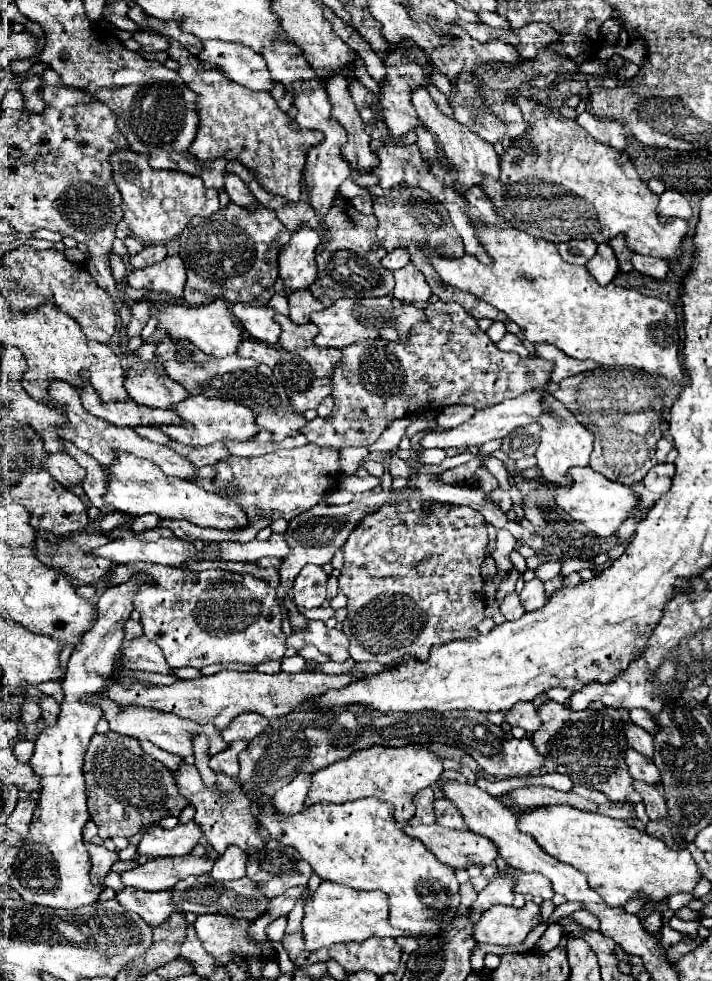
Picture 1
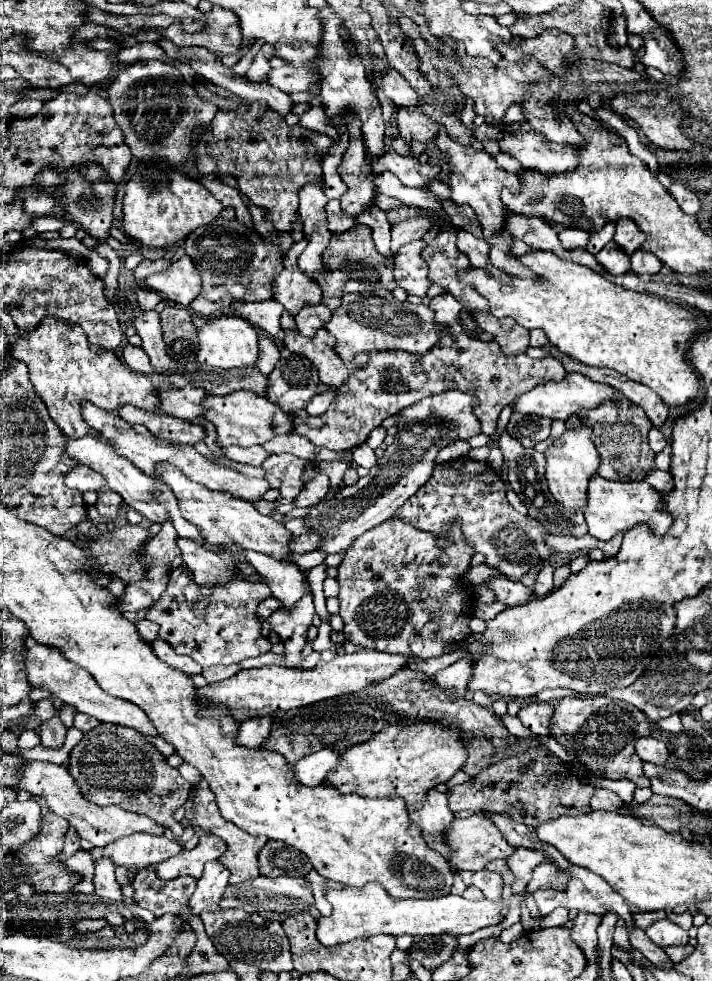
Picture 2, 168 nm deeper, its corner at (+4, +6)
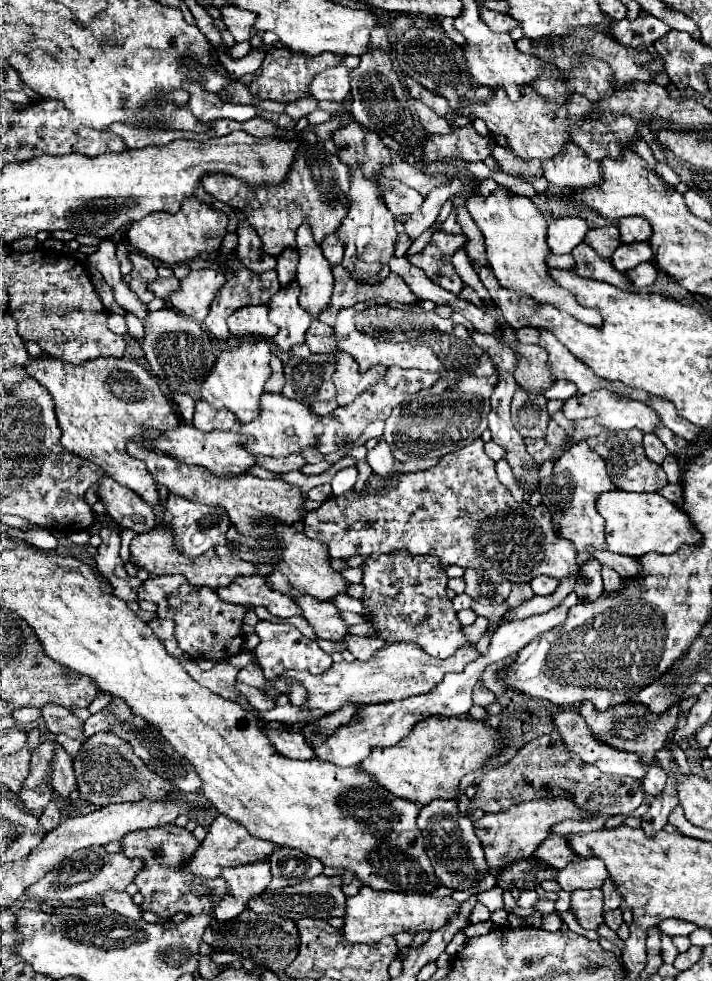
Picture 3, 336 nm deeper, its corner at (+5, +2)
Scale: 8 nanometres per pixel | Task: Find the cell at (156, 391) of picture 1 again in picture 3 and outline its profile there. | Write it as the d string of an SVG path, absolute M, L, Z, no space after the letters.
M199 400L197 402L197 422L193 422L193 426L199 428L201 432L213 432L213 430L229 432L229 430L235 430L237 420L233 412L227 412L225 408L223 410L211 408L205 400Z

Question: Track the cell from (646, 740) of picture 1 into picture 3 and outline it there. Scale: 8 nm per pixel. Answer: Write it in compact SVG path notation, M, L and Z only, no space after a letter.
M651 768L651 772L643 780L643 792L649 796L659 796L665 790L667 784L667 774L661 768Z

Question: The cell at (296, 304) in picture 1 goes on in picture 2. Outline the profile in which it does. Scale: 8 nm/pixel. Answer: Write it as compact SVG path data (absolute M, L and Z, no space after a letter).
M320 302L320 304L314 304L314 306L312 306L312 304L306 304L306 306L294 316L294 320L296 320L298 332L300 332L302 336L314 336L316 330L322 328L324 322L326 322L330 316L332 316L330 308Z

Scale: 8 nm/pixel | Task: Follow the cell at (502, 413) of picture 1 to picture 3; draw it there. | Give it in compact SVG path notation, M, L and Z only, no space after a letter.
M593 390L589 394L583 394L583 396L573 396L565 402L563 406L563 414L569 418L569 420L583 420L583 418L595 418L599 422L599 426L603 426L607 432L617 432L617 430L639 430L643 434L655 434L655 430L663 424L661 418L657 416L655 410L651 410L647 404L643 402L635 402L635 400L629 400L629 398L623 398L615 392L609 392L609 390Z

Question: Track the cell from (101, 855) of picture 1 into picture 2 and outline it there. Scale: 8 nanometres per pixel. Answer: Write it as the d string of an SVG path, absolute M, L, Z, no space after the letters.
M108 858L96 860L92 882L94 882L94 888L96 888L98 896L108 898L108 900L122 900L124 898L122 890L120 890L120 884L114 878L114 864L112 864L112 860L108 860Z

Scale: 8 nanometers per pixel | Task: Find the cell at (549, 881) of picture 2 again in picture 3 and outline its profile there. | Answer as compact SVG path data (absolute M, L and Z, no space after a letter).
M587 858L587 860L575 860L567 864L567 868L559 870L559 884L563 890L573 892L577 888L601 888L605 878L609 878L609 872L599 858Z

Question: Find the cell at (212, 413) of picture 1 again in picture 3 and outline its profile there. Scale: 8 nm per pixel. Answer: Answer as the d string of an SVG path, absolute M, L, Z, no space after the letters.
M269 392L263 394L261 404L263 404L263 412L259 414L259 420L251 424L241 424L241 432L253 436L251 444L247 446L251 448L251 452L255 452L255 456L283 458L319 446L319 436L323 434L323 422L317 414L313 414L313 410L307 404Z

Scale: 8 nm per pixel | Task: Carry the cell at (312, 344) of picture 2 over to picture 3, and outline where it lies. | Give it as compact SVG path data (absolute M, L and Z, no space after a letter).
M335 352L335 356L339 358L339 364L337 364L333 382L335 382L335 388L337 388L339 406L353 402L367 386L371 386L373 382L377 382L385 374L383 366L373 366L367 374L361 374L359 364L349 354Z

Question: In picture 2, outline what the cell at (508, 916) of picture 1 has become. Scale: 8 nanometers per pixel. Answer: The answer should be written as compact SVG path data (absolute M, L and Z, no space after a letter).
M364 884L362 888L342 888L342 890L326 890L326 900L332 904L332 914L328 918L318 918L316 922L316 938L322 946L334 946L342 942L350 942L356 938L370 938L376 934L390 936L436 936L436 934L452 934L464 936L472 934L480 928L498 926L502 922L502 906L498 900L466 900L462 896L448 894L438 900L392 900L380 884Z

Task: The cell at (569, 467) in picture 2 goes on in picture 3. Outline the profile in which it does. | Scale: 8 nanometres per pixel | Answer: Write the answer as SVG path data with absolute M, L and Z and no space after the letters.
M577 442L571 446L555 464L553 474L541 482L541 494L543 494L543 504L551 512L553 522L559 526L559 538L565 538L575 544L579 552L579 562L591 562L593 554L591 552L601 552L607 550L605 542L605 520L595 508L595 500L601 492L615 490L617 486L611 482L605 470L605 460L595 454L587 442Z

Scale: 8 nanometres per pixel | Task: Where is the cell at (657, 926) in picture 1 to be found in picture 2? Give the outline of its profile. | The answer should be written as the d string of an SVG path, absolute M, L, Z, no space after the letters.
M656 920L644 932L660 948L670 944L688 944L688 932L670 920Z

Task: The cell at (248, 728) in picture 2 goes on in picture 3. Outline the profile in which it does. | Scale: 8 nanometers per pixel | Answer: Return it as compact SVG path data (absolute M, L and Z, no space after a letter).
M265 730L271 742L275 744L275 750L281 752L287 758L295 760L311 760L315 758L315 750L307 744L305 736L301 732L291 732L291 730Z

